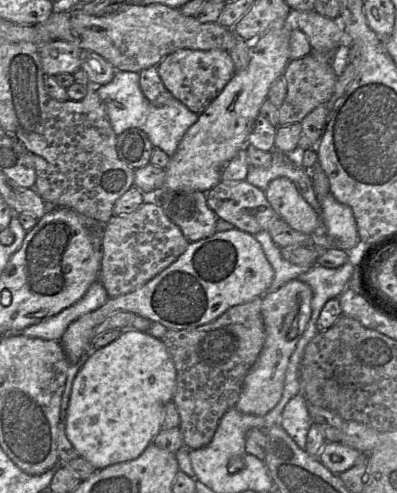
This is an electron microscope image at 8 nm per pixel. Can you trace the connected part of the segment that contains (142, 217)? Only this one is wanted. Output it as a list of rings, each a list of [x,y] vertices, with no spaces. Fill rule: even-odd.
[[[147,199],[135,211],[113,215],[105,224],[99,281],[109,298],[130,293],[171,265],[186,250],[189,243],[158,202]]]

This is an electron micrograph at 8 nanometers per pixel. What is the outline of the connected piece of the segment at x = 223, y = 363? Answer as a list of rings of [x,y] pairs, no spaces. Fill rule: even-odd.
[[[262,297],[235,305],[214,321],[193,329],[170,330],[160,339],[176,369],[173,402],[179,413],[184,446],[196,450],[213,439],[220,419],[235,407],[244,378],[257,361],[265,341]]]

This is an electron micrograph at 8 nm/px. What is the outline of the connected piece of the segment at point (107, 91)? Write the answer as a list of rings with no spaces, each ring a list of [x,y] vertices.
[[[116,71],[113,79],[96,89],[106,107],[108,118],[116,135],[129,128],[144,131],[154,147],[160,148],[171,157],[186,131],[198,120],[199,114],[192,112],[177,99],[172,99],[161,107],[152,105],[142,93],[139,84],[139,73]]]

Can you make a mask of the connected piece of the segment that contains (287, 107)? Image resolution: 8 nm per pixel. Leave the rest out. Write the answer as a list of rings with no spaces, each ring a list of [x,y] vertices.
[[[309,54],[305,57],[290,60],[287,64],[283,78],[286,82],[286,97],[278,108],[279,126],[300,123],[303,118],[317,106],[326,103],[333,93],[337,76],[330,63],[319,61]]]

